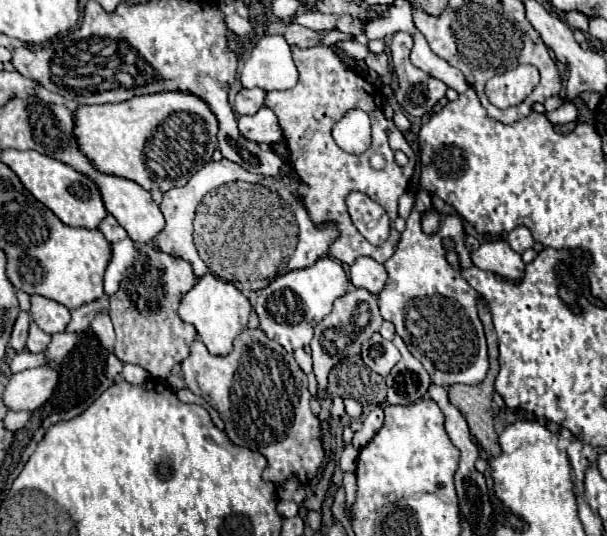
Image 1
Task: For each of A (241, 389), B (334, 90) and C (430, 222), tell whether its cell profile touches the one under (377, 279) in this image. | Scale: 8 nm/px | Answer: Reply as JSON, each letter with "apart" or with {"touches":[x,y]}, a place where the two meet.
{"A":"apart","B":{"touches":[359,257]},"C":"apart"}

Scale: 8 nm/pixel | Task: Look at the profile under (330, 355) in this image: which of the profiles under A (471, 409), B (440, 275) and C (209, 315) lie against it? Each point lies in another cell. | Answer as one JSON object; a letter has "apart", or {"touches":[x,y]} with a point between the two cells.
{"A":"apart","B":{"touches":[379,309]},"C":"apart"}

